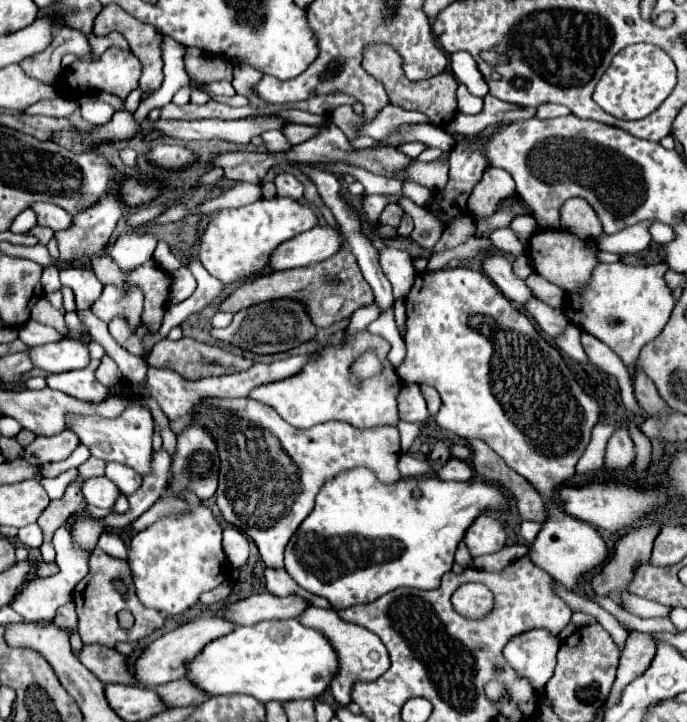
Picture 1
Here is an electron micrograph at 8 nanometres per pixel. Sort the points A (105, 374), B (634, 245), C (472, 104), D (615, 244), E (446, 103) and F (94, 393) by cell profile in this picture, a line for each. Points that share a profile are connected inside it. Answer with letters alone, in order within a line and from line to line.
A
B D
C
E
F

